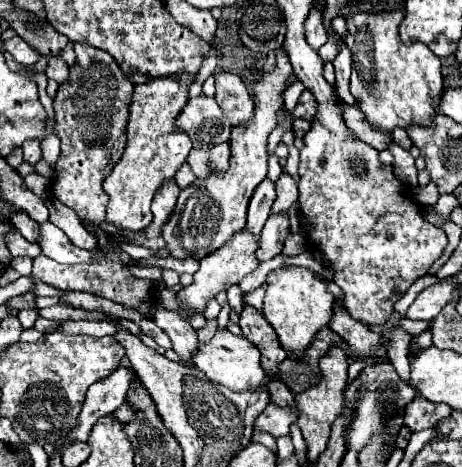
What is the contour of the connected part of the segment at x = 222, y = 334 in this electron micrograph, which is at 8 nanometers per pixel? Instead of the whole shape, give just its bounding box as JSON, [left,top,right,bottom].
[194,329,266,391]

